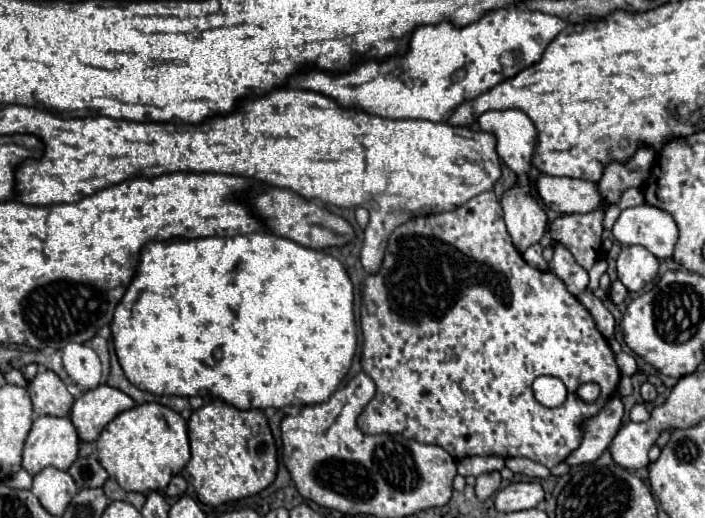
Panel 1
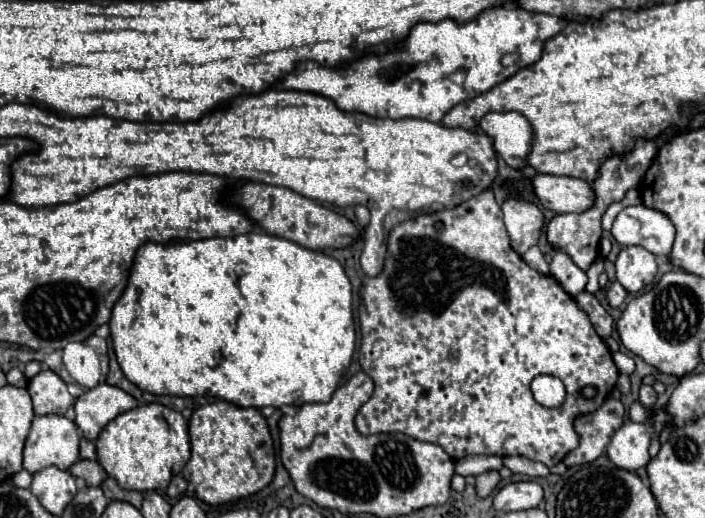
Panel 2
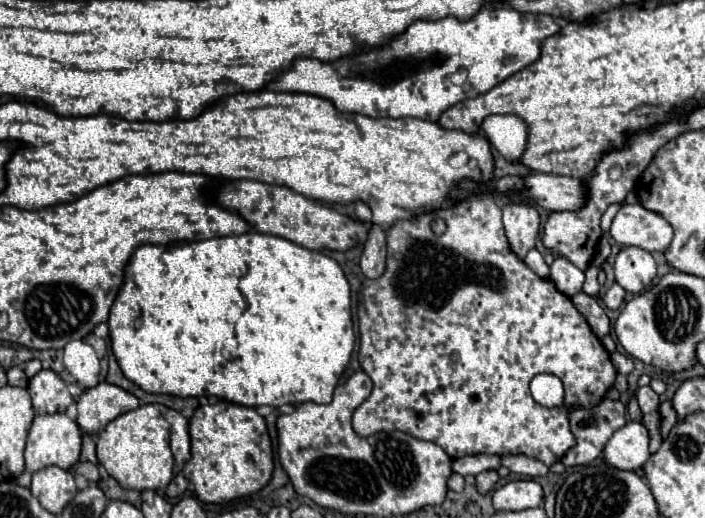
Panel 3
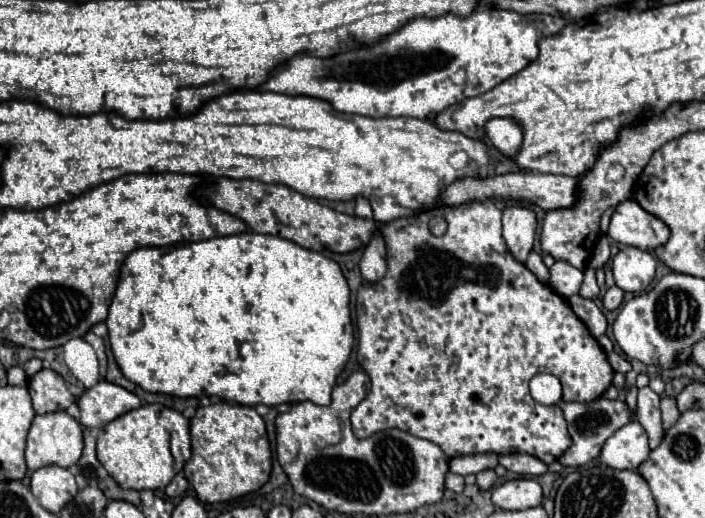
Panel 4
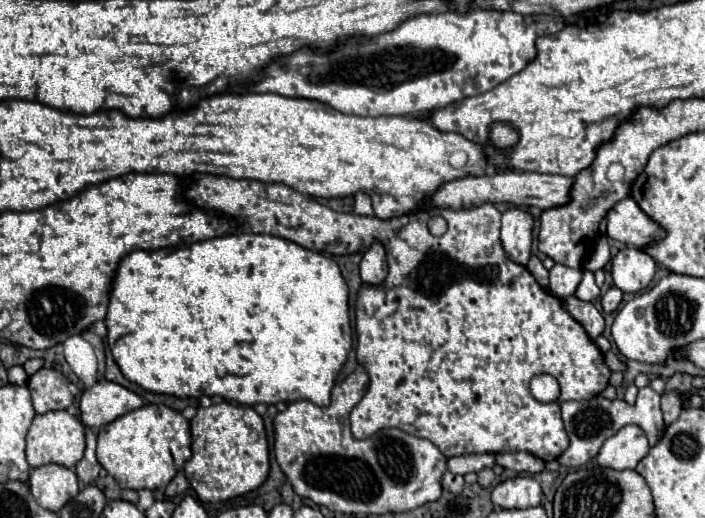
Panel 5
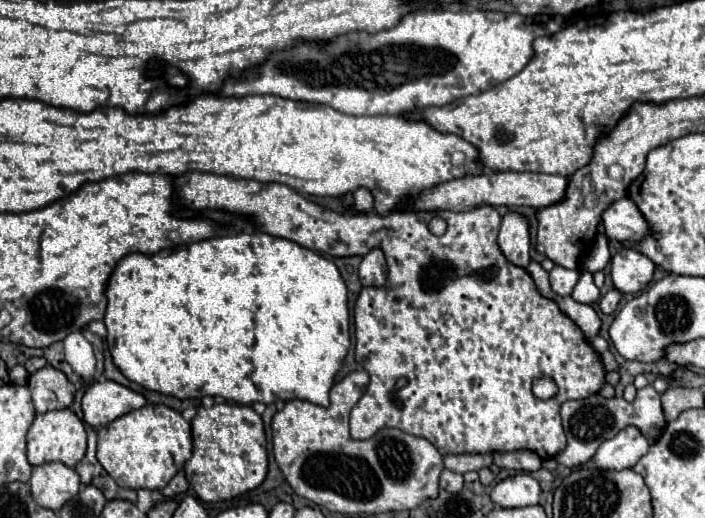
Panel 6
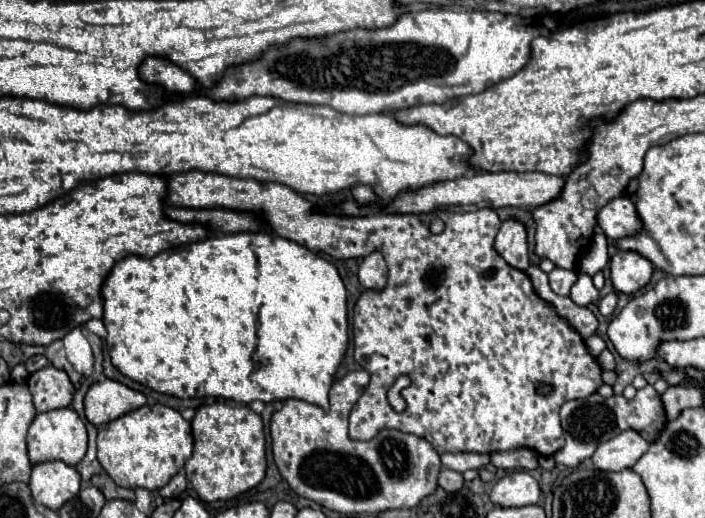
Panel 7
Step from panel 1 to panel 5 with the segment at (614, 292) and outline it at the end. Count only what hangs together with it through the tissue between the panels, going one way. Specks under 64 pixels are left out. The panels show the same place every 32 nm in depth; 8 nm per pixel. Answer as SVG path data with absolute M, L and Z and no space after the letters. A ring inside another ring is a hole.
M612 286L612 288L602 296L602 300L600 300L602 310L604 310L604 312L614 312L614 310L618 308L620 300L622 300L622 292L620 292L616 286Z

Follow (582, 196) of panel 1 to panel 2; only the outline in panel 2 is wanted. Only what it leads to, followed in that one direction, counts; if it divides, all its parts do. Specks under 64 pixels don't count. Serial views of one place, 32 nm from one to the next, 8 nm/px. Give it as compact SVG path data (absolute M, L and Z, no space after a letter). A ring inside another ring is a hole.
M536 174L530 178L532 192L540 206L552 212L584 212L594 202L592 184L572 176Z

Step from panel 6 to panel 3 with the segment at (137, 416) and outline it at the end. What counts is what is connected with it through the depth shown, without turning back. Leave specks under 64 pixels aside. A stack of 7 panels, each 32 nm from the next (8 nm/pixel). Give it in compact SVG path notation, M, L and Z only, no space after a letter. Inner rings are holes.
M144 404L112 420L96 440L98 462L122 486L132 490L166 490L190 458L188 420L162 404Z

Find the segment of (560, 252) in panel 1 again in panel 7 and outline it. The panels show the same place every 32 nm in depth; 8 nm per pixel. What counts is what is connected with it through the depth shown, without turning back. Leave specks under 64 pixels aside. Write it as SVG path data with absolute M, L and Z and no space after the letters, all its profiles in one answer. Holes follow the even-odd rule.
M554 268L554 270L548 274L548 278L550 278L550 288L552 288L552 292L556 292L556 294L560 294L560 296L568 296L568 292L570 292L572 284L576 282L578 274L576 274L574 270Z

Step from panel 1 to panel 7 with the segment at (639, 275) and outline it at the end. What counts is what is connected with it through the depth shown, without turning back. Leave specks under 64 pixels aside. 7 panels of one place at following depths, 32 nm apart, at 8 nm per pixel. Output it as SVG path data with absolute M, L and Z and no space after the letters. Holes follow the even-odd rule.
M618 250L610 260L610 280L616 292L634 294L644 288L652 276L652 262L638 252Z

